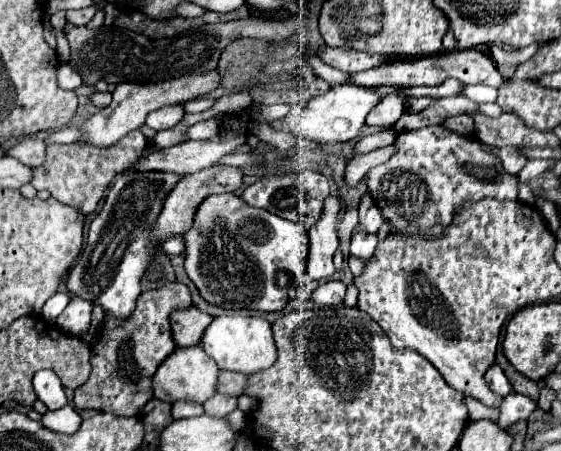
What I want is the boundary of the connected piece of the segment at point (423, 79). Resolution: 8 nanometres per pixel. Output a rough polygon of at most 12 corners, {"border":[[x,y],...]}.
{"border":[[483,52],[405,58],[353,74],[351,84],[439,86],[447,78],[499,88]]}

